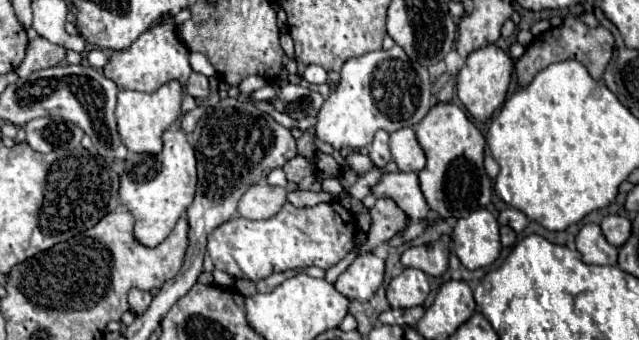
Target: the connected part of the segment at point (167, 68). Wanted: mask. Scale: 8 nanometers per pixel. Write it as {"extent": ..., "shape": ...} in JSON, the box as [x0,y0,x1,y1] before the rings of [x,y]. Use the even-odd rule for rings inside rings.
{"extent":[104,19,192,93],"shape":[[[166,19],[164,23],[148,29],[144,35],[140,35],[130,49],[126,51],[110,51],[110,63],[104,67],[104,75],[112,79],[120,89],[134,89],[152,93],[160,85],[176,79],[182,85],[186,85],[192,67],[188,63],[188,49],[184,43],[176,37],[176,27],[172,25],[172,19]]]}

